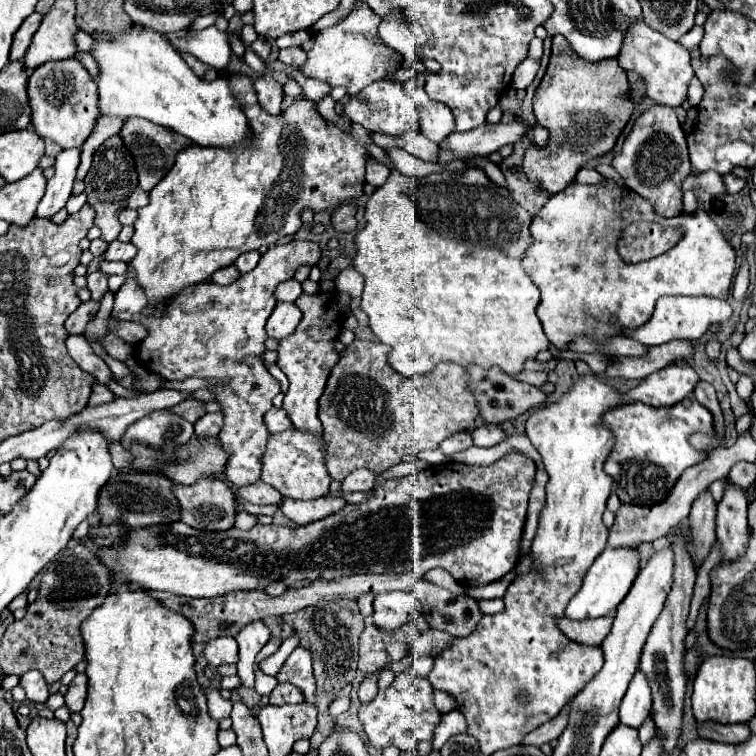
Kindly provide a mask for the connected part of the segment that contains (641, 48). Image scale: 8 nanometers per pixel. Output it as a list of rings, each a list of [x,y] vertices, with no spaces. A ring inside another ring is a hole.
[[[644,21],[632,23],[632,27],[626,33],[622,51],[618,55],[618,63],[624,71],[634,71],[640,75],[646,83],[646,95],[654,99],[654,103],[680,107],[686,101],[688,85],[694,77],[692,65],[690,65],[690,53],[680,43],[664,39],[662,33],[650,29]]]

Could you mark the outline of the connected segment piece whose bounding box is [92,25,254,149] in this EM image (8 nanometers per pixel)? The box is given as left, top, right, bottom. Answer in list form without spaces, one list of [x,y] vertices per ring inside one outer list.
[[[134,27],[126,33],[114,35],[112,43],[98,41],[98,47],[92,51],[100,65],[100,75],[96,79],[100,93],[100,111],[110,111],[112,117],[144,117],[156,125],[170,127],[178,135],[188,137],[192,143],[202,147],[226,147],[226,149],[246,149],[254,143],[252,129],[248,119],[236,101],[230,83],[226,77],[218,77],[214,81],[204,81],[186,65],[186,61],[172,49],[172,45],[150,27]]]

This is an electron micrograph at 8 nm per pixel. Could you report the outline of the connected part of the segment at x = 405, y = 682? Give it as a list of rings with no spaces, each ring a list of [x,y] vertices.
[[[412,667],[404,669],[394,683],[386,691],[378,691],[372,703],[364,703],[360,707],[360,721],[370,743],[376,749],[384,749],[388,745],[398,747],[402,753],[416,747],[418,741],[432,739],[434,727],[440,721],[440,713],[432,701],[432,685],[428,679],[418,677]]]

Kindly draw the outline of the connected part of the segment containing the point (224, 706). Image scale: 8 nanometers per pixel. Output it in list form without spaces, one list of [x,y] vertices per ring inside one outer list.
[[[210,687],[210,689],[204,689],[204,695],[208,697],[208,709],[210,709],[210,717],[220,721],[224,717],[230,717],[230,711],[232,711],[232,701],[230,699],[224,699],[220,695],[218,689]]]

